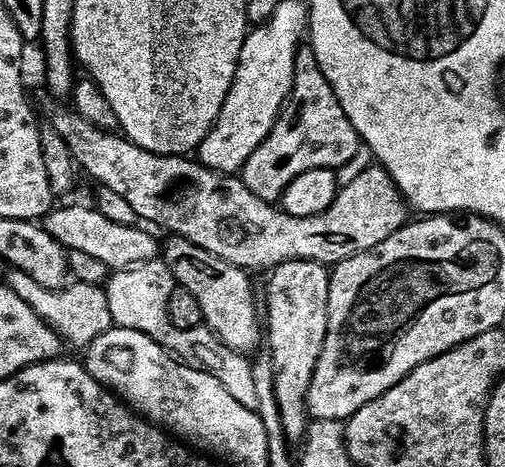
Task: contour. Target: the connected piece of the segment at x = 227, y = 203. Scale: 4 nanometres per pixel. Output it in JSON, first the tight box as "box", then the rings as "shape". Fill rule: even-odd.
{"box":[34,89,410,271],"shape":[[[41,89],[36,97],[34,95],[34,99],[40,105],[39,112],[49,115],[48,124],[64,139],[81,172],[83,169],[95,180],[95,184],[111,189],[123,197],[139,220],[144,219],[166,227],[169,234],[186,238],[195,246],[210,251],[212,255],[218,255],[220,259],[226,259],[227,262],[249,271],[268,271],[282,262],[298,258],[322,262],[327,266],[335,265],[352,254],[382,243],[383,239],[407,224],[410,217],[408,204],[401,196],[400,189],[384,167],[376,163],[369,165],[362,175],[356,175],[353,180],[345,182],[337,190],[334,203],[326,211],[319,212],[318,215],[294,216],[271,202],[258,199],[239,176],[215,172],[197,160],[181,154],[146,151],[117,132],[106,132],[93,125],[74,108],[67,104],[64,106],[63,102],[52,97],[47,90]]]}

